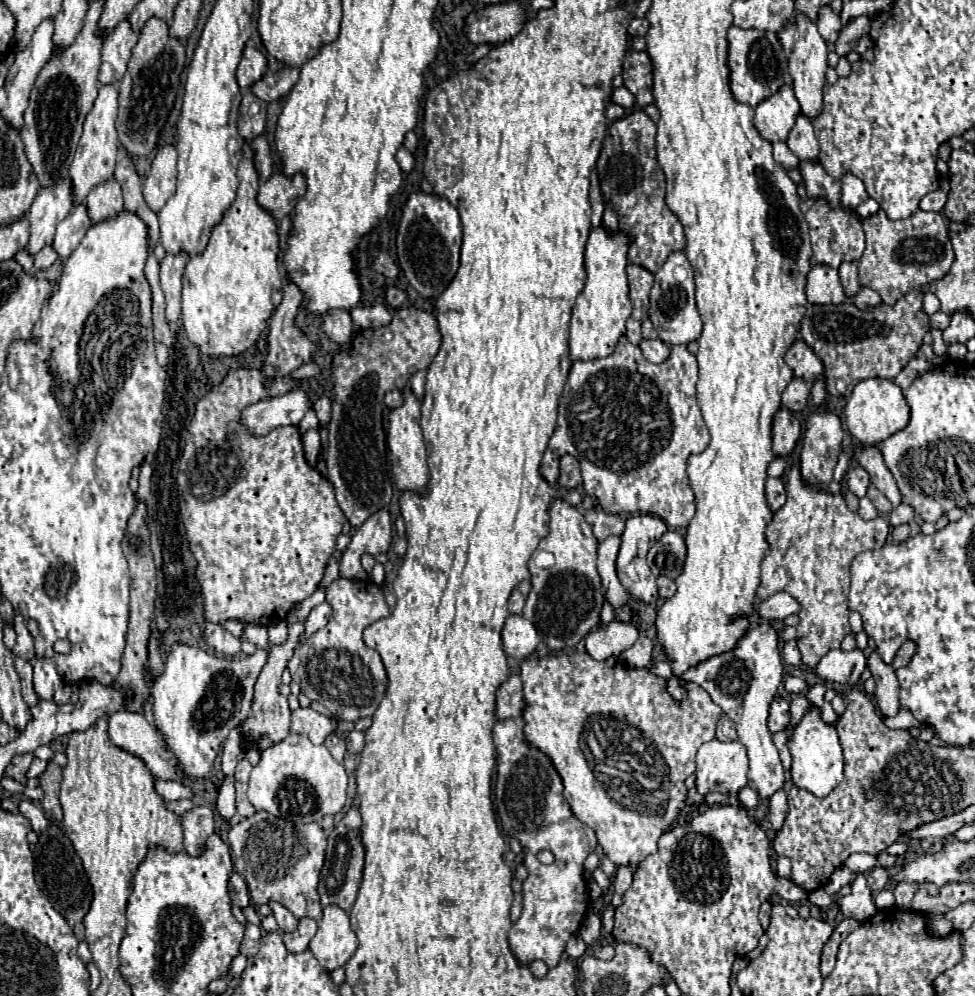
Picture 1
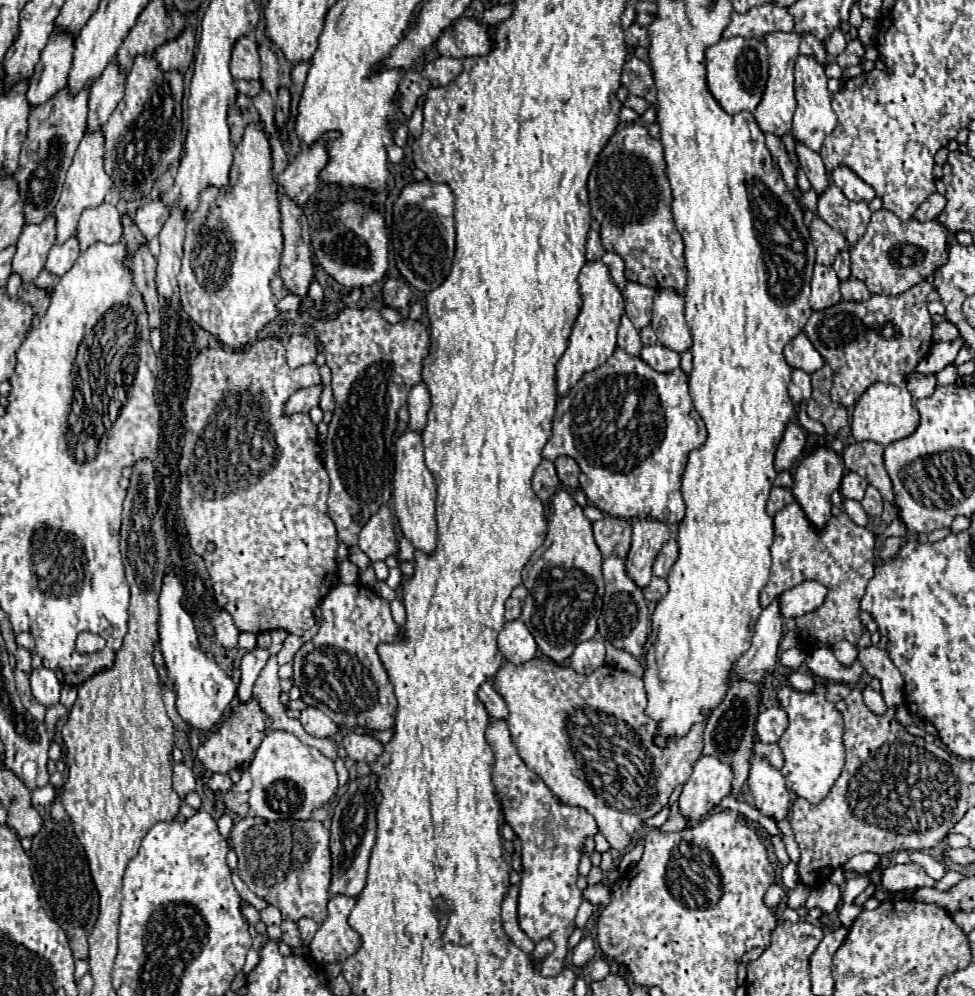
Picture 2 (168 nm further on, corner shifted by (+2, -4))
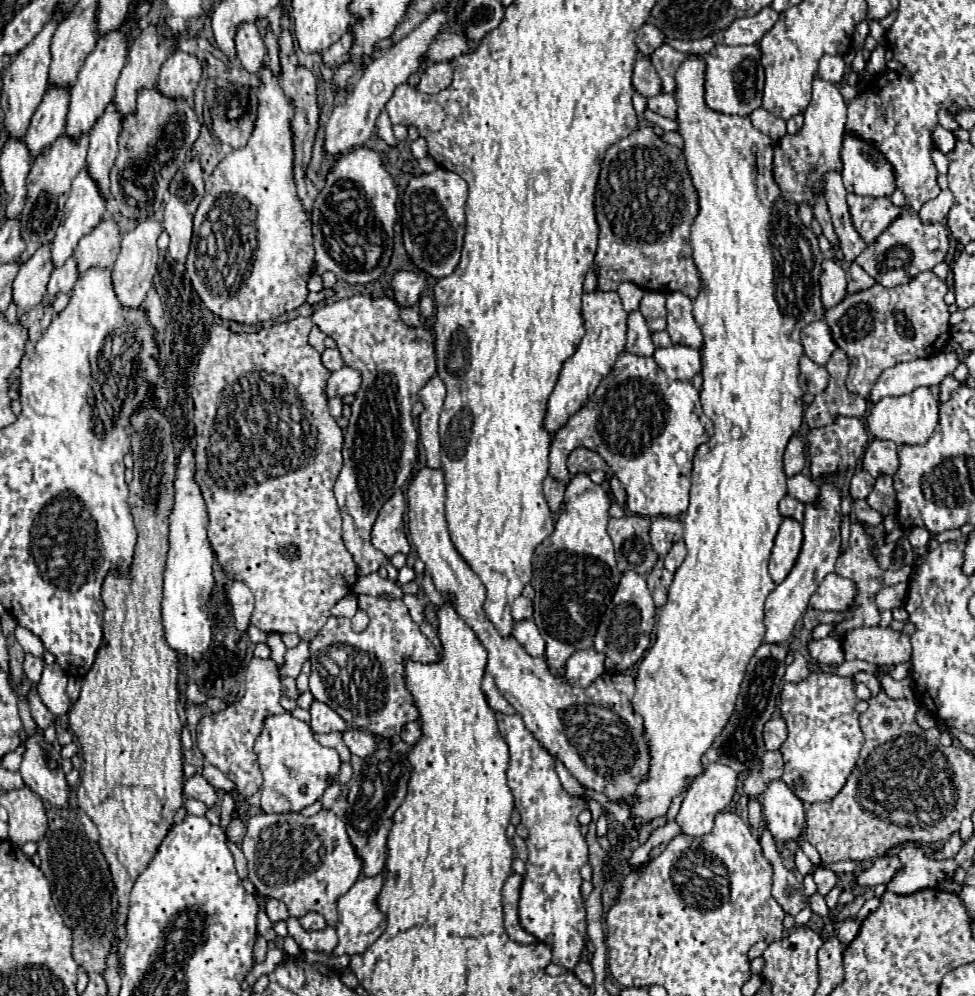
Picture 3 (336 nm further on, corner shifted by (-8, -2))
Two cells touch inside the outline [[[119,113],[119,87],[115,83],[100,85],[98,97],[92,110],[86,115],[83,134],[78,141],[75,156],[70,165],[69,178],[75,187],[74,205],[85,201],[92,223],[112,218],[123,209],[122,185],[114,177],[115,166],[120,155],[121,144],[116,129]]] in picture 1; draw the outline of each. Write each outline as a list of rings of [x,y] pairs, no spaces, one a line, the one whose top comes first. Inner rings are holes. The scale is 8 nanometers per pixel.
[[[115,83],[100,85],[98,97],[93,103],[92,110],[86,115],[83,125],[83,134],[78,141],[75,156],[70,165],[69,178],[75,187],[74,205],[85,201],[86,195],[93,186],[112,179],[115,166],[120,155],[121,144],[116,129],[117,114],[119,113],[119,87]]]
[[[113,177],[93,186],[86,195],[85,204],[92,223],[112,218],[123,209],[122,185]]]

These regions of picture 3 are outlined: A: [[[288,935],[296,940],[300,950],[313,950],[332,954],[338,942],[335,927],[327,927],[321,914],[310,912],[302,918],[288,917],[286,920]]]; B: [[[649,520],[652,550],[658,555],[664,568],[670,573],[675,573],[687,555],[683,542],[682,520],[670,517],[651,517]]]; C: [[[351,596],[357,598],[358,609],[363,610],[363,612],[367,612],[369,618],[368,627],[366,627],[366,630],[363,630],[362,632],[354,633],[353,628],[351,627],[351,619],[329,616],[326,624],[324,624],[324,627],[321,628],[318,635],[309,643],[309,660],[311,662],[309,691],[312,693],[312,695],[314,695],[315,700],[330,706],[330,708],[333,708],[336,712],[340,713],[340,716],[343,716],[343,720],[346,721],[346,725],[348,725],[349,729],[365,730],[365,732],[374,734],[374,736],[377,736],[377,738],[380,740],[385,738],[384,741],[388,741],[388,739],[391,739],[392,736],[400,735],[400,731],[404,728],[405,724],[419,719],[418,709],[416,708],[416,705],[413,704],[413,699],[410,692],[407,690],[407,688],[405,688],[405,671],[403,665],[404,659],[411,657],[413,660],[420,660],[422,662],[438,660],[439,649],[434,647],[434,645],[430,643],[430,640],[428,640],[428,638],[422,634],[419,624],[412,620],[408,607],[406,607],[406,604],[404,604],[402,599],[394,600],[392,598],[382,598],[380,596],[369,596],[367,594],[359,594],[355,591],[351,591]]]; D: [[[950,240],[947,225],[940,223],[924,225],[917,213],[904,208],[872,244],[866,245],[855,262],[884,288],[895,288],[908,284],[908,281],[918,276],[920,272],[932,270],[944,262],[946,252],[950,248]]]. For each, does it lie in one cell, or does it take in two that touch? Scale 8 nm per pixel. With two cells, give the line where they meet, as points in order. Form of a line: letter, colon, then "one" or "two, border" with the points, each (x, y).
A: two, border (299, 919), (299, 923), (308, 930), (318, 930), (326, 927)
B: two, border (682, 540), (676, 541), (661, 561)
C: one
D: one

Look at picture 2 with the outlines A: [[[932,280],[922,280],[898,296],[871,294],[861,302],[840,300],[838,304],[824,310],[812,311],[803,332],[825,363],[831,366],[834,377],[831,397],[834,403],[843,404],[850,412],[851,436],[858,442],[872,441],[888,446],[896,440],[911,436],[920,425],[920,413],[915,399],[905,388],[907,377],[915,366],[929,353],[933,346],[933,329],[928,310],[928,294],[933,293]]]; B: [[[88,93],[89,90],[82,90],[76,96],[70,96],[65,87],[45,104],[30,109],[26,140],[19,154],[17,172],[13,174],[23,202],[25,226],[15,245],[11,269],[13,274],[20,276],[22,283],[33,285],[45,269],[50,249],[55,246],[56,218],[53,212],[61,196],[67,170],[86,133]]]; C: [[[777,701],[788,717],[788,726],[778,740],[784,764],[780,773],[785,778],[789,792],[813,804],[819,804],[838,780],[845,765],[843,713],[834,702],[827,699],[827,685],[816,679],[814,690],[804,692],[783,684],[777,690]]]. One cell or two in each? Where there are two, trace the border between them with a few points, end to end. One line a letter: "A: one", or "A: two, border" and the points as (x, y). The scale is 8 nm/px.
A: two, border (904, 387), (878, 381), (872, 384), (855, 401), (850, 412)
B: two, border (52, 216), (39, 223), (25, 225)
C: one

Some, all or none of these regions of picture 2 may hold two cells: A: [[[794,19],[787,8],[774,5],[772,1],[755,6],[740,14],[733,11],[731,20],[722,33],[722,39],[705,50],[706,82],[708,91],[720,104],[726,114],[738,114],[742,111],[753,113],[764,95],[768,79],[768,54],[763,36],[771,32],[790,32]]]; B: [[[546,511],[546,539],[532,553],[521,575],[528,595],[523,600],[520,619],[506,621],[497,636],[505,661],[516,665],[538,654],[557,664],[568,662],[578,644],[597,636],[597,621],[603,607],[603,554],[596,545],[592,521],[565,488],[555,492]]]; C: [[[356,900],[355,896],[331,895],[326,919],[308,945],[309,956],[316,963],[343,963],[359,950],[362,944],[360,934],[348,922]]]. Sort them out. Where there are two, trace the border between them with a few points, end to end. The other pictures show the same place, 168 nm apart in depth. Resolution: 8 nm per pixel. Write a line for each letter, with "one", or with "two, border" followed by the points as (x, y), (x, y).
A: two, border (722, 37), (740, 35), (742, 37), (762, 39)
B: two, border (521, 618), (521, 621), (533, 637), (538, 653)
C: one

